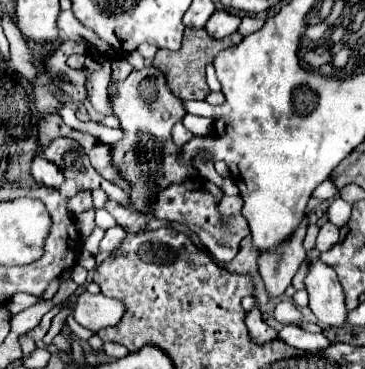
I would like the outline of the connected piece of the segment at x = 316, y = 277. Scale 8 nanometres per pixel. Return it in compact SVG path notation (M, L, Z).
M319 258L311 262L309 278L305 278L305 290L309 292L309 308L321 324L335 328L347 324L349 310L345 306L343 288L335 276L335 270Z

